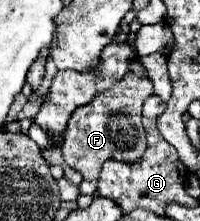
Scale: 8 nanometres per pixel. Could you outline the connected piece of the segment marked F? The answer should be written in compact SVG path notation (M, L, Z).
M128 73L120 81L120 85L116 85L116 89L100 93L92 103L82 105L72 113L62 141L62 155L64 161L70 167L78 169L84 177L84 181L78 187L80 193L86 195L96 193L98 173L102 171L104 161L114 159L134 165L134 161L142 159L142 153L146 151L146 135L140 123L140 115L142 115L142 105L150 95L152 95L150 79Z

